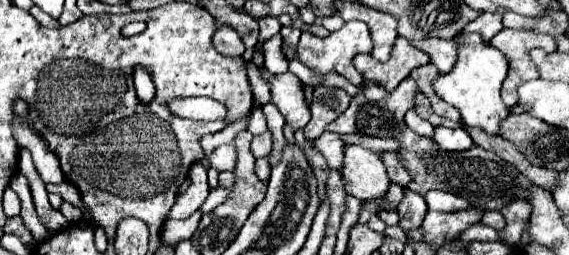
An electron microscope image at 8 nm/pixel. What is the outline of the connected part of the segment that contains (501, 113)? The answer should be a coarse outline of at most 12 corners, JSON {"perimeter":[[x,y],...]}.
{"perimeter":[[458,34],[458,60],[432,84],[466,126],[498,134],[508,60],[480,34]]}

